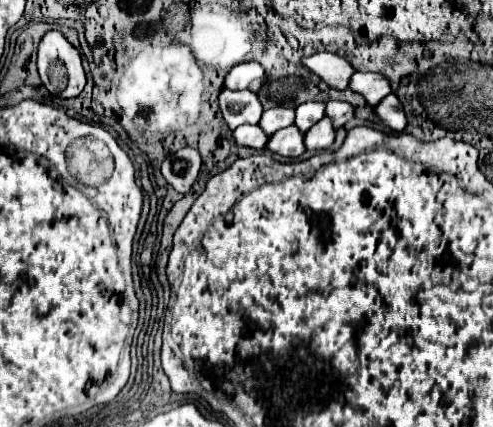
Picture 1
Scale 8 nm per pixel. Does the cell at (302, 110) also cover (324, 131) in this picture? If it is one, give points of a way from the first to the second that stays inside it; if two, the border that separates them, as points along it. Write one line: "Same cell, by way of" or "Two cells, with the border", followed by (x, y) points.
Two cells, with the border (304, 132), (307, 132), (309, 129), (311, 129), (313, 125), (316, 125), (319, 121), (322, 121), (326, 116)

